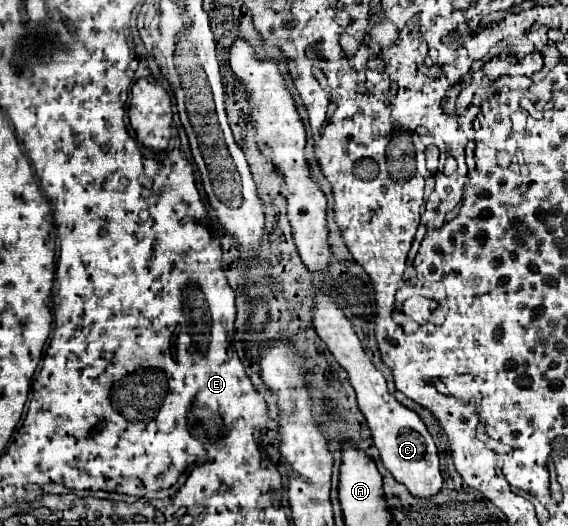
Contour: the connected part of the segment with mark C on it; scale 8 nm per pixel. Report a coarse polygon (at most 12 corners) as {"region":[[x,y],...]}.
{"region":[[314,326],[348,372],[384,468],[414,496],[442,488],[436,444],[354,326]]}

